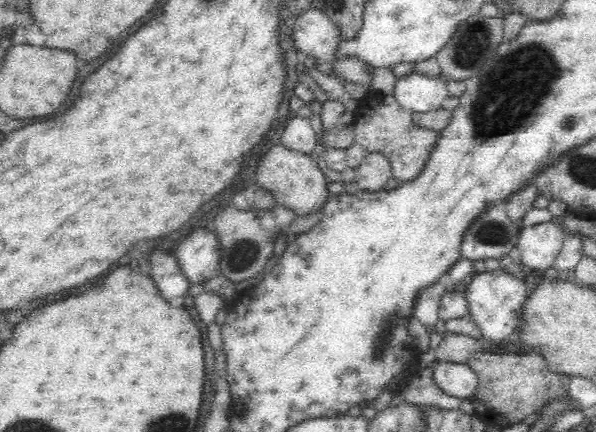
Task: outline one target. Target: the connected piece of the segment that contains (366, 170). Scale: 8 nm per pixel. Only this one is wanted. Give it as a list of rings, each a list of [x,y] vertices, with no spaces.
[[[369,153],[366,160],[355,168],[355,182],[362,191],[384,189],[391,178],[391,164],[380,153]]]

